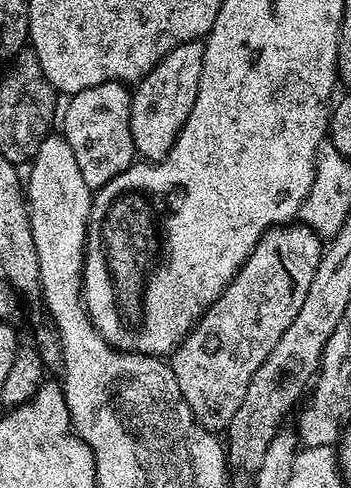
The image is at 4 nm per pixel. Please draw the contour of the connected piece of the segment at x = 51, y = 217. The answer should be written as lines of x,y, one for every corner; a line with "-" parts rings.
49,133
48,136
42,141
42,145
36,150
35,158
31,160
30,168
32,167
32,172
29,173
28,179
26,175
26,200
29,224
32,226
32,233
34,239
34,249
37,251
37,257
84,257
84,242
88,239
88,218
90,217
90,205
92,204
92,196
94,194
93,188
86,185
86,180
82,178
82,173
78,173
78,161
74,161
74,149
70,149
67,139
64,138
63,134
60,133

